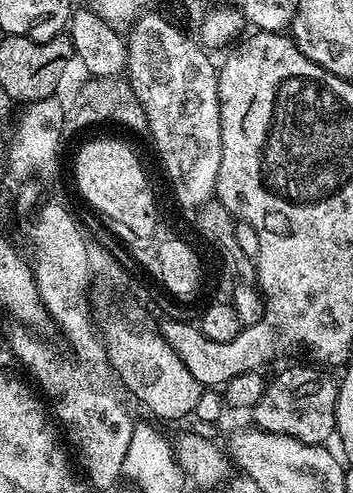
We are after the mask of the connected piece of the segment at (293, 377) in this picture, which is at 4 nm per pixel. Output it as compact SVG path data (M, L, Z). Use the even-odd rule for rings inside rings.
M288 369L267 382L262 399L250 410L255 428L274 435L290 435L302 443L324 445L336 431L337 382L316 369Z

